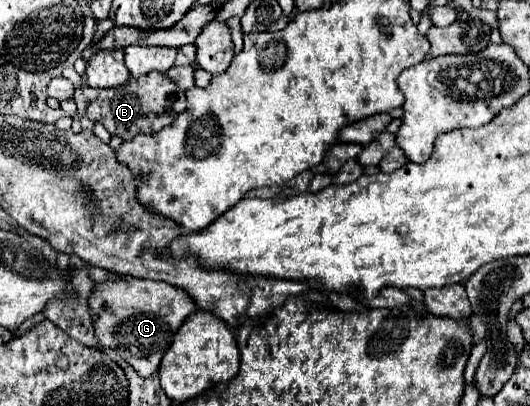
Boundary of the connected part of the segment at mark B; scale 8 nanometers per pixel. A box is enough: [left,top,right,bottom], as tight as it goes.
[73,73,185,139]

